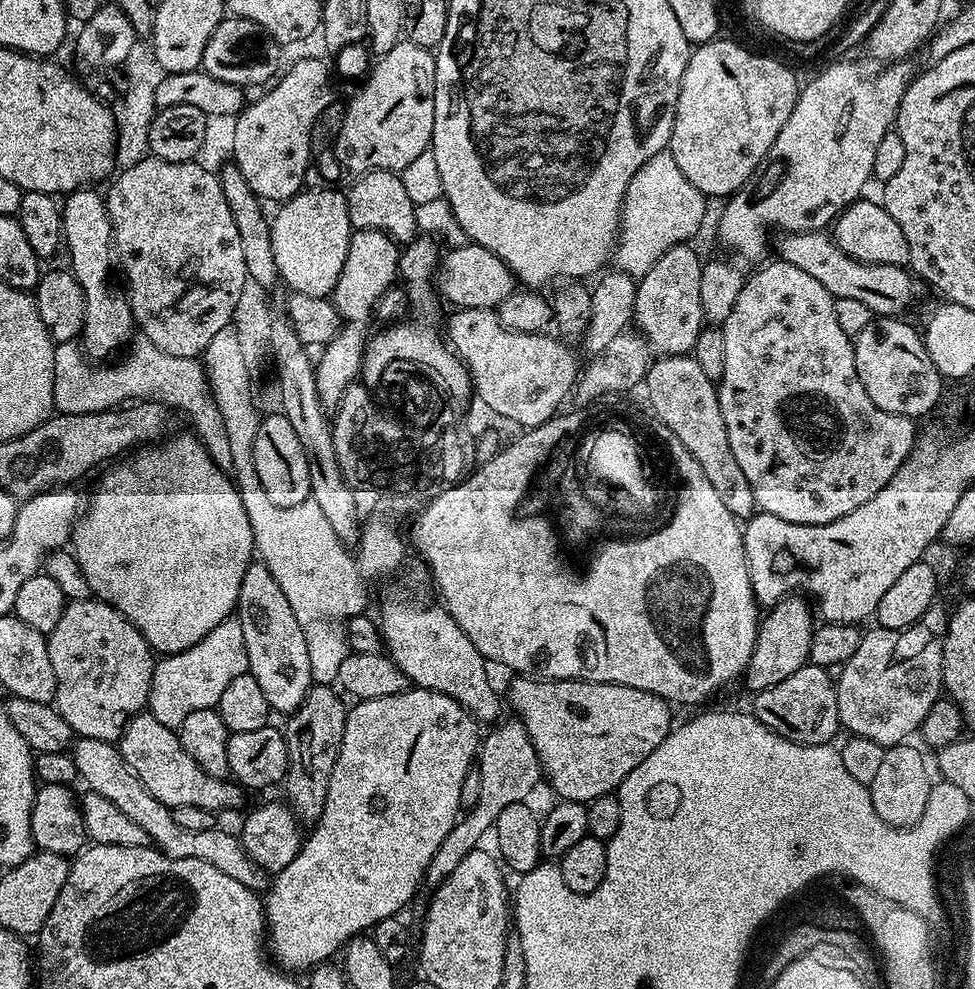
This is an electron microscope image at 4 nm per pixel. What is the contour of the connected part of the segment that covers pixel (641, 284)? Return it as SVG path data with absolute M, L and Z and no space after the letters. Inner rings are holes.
M691 243L670 246L646 274L639 277L636 286L636 301L634 302L634 324L639 335L646 338L646 343L657 357L662 356L687 356L693 346L698 342L698 334L705 327L706 321L702 314L702 270L704 264L698 253L692 249Z

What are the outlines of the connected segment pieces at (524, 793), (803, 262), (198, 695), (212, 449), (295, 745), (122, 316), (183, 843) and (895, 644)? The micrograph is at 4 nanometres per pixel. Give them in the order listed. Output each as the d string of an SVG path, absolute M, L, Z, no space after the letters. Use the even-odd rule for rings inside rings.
M519 718L505 719L491 729L492 732L483 737L478 749L478 767L482 778L482 791L478 802L467 809L457 819L456 825L442 838L442 846L438 846L438 854L430 858L430 866L424 875L429 885L441 884L450 874L454 874L458 862L466 858L466 854L477 851L481 847L480 839L493 831L498 814L506 810L506 806L525 803L528 795L536 788L536 783L541 783L542 773L540 759L534 750L534 742L530 742L530 734L524 723Z
M827 231L784 232L774 240L774 252L779 259L790 262L790 266L798 266L805 274L810 274L833 298L858 298L880 318L892 318L903 308L908 308L916 300L916 284L918 280L907 267L899 264L863 264L850 254L843 252L835 239Z
M239 619L223 620L206 634L206 638L202 638L202 642L178 654L164 656L155 661L147 711L151 712L154 718L158 718L162 726L179 729L180 724L186 722L186 714L194 714L194 710L216 708L226 686L230 686L234 678L247 672L246 638L242 635Z
M140 334L137 335L137 340L133 342L132 349L125 354L121 364L116 364L113 368L104 367L108 366L97 366L89 362L76 340L56 344L52 395L55 411L65 416L106 412L123 405L120 404L123 400L132 402L137 398L148 398L155 393L152 392L155 388L165 388L163 399L167 407L185 412L192 419L192 424L196 427L195 435L210 454L210 458L219 468L231 469L229 435L226 434L222 411L215 404L205 367L197 357L166 354L158 350L154 342L150 342Z
M313 685L308 692L307 698L303 700L298 711L291 713L287 726L284 726L285 740L287 742L287 774L283 781L283 788L286 788L285 799L292 809L295 818L301 827L315 827L325 809L326 791L329 789L330 774L333 773L334 764L338 758L338 752L342 746L342 737L345 734L345 718L347 716L347 703L334 692L331 685Z
M85 186L77 191L67 193L66 199L63 201L62 204L62 211L64 213L64 238L62 241L63 247L66 249L68 248L68 260L72 265L70 265L70 271L72 273L73 278L78 282L78 286L82 286L82 294L84 295L84 331L82 333L82 348L85 353L93 361L96 362L104 362L108 355L111 354L112 351L116 348L116 336L124 336L128 332L128 324L131 325L133 323L132 318L132 308L128 305L127 299L120 298L120 300L116 300L116 296L112 293L112 288L108 285L108 263L113 263L114 260L114 249L112 246L112 219L108 217L108 206L103 195L100 196L93 190L91 187Z
M79 737L71 745L70 754L74 758L76 775L81 781L88 783L87 787L93 792L102 794L109 802L114 802L130 822L138 822L142 830L146 830L149 841L164 855L177 860L178 858L198 858L198 862L210 862L210 866L218 866L222 874L230 874L230 878L238 878L242 886L246 886L251 892L257 894L267 893L270 887L270 874L265 868L259 868L242 846L239 835L235 831L227 832L223 826L217 826L210 830L186 830L178 826L172 817L172 809L166 807L126 766L119 747L113 741L99 740L98 738Z
M940 606L926 610L926 614L916 624L908 628L873 627L873 632L865 631L860 637L858 650L850 657L842 670L842 678L834 681L838 694L838 718L845 733L870 738L885 746L905 743L908 736L915 737L920 724L930 714L930 706L941 699L942 682L942 642L946 634L949 613Z

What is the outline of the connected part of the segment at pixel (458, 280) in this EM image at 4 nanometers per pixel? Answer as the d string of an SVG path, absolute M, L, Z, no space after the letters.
M469 242L460 248L448 248L445 253L439 261L434 280L438 285L439 295L443 299L445 296L450 303L456 304L452 306L457 309L490 308L494 310L502 302L502 298L517 291L518 281L508 269L508 264L502 262L498 254L486 250L482 245Z

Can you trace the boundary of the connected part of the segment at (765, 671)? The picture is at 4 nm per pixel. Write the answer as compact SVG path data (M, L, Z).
M793 594L781 600L780 603L771 605L767 612L760 621L756 634L756 645L752 651L748 668L742 677L743 683L748 683L749 693L752 694L766 690L770 686L778 686L782 678L790 678L794 670L809 663L810 642L814 631L813 605L807 599Z

